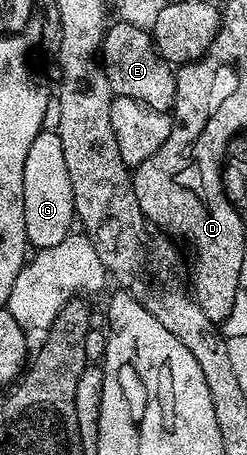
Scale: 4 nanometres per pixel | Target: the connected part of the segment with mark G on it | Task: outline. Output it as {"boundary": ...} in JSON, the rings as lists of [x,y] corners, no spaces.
{"boundary":[[[40,131],[28,146],[28,158],[24,158],[24,230],[26,242],[37,250],[56,246],[71,235],[76,224],[72,178],[68,178],[68,165],[64,162],[64,150],[60,146],[57,131]]]}

